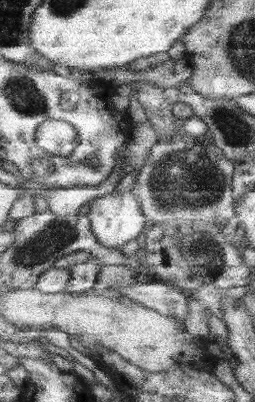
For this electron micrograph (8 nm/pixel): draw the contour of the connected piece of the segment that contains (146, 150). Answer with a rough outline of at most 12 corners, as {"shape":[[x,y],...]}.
{"shape":[[150,121],[130,135],[122,178],[142,172],[159,132]]}

